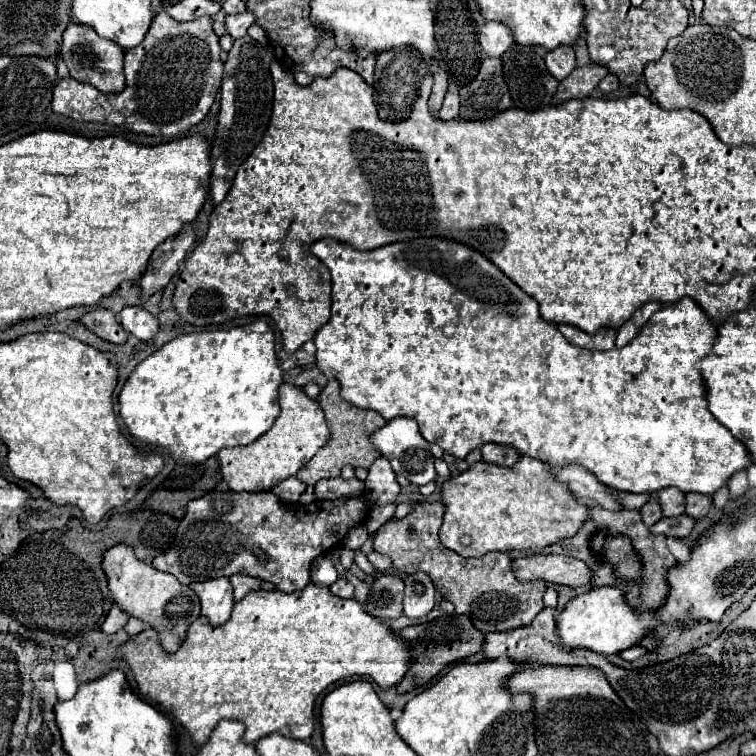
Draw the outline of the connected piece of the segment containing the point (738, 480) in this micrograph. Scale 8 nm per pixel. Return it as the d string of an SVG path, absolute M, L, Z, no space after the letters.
M739 471L739 473L735 473L735 475L729 479L727 487L729 487L731 499L737 499L737 497L741 497L741 495L743 495L743 493L749 489L749 483L747 483L747 473L745 473L745 471Z

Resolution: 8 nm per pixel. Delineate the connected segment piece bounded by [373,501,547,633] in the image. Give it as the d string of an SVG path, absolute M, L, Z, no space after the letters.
M441 501L415 503L411 513L403 519L391 519L379 531L373 533L373 551L391 557L393 569L397 573L425 571L435 589L445 599L451 599L459 615L467 615L481 633L491 631L511 631L517 627L527 627L533 617L543 609L543 593L547 589L545 581L521 583L513 577L509 552L489 552L481 558L465 559L441 543L437 547L437 529L441 527L445 507Z

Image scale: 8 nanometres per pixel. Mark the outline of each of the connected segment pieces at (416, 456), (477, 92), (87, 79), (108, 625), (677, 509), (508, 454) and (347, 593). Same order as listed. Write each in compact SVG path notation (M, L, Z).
M409 417L391 419L383 427L379 427L369 439L375 445L375 449L379 451L379 455L385 457L385 459L389 459L395 475L403 475L403 477L407 477L415 485L425 485L425 483L429 483L429 481L435 479L435 475L437 475L435 467L433 467L435 457L429 451L429 443L419 433L417 421L413 421Z
M487 57L479 67L477 77L459 89L459 99L459 119L465 121L485 121L511 109L513 101L503 81L501 59Z
M69 25L65 29L63 43L61 43L61 57L69 67L69 75L81 83L93 85L103 93L119 93L121 89L125 89L123 55L125 51L117 47L117 43L111 43L109 39L99 37L91 27Z
M113 605L109 609L109 615L105 617L105 623L101 625L101 631L103 633L117 633L119 629L123 629L123 625L127 623L127 619L129 619L129 615L123 613L117 605Z
M675 487L669 489L661 489L657 493L657 499L661 503L661 511L665 517L677 517L685 513L685 501L683 501L683 493L677 491Z
M485 443L481 447L483 453L483 461L487 463L495 463L495 465L503 465L503 467L511 467L513 463L517 463L519 453L515 447L511 445L497 445L497 443Z
M337 579L337 581L329 587L329 591L331 591L335 597L343 597L343 599L353 597L353 585L349 585L345 579Z

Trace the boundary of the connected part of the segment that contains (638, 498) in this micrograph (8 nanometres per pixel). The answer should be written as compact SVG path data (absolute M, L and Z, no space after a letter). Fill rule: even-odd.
M617 493L617 495L621 495L621 505L623 505L623 509L639 509L651 495L647 495L647 493L643 493L643 495L635 495L635 493Z

